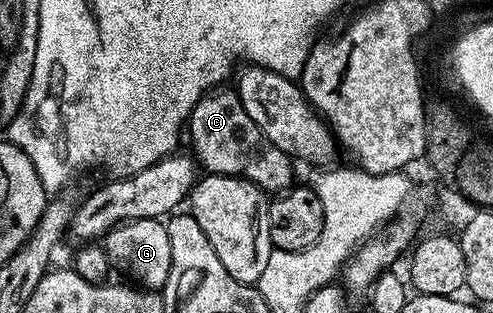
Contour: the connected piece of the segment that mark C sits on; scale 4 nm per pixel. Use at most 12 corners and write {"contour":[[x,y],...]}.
{"contour":[[212,88],[187,121],[206,173],[266,194],[294,183],[294,161]]}

